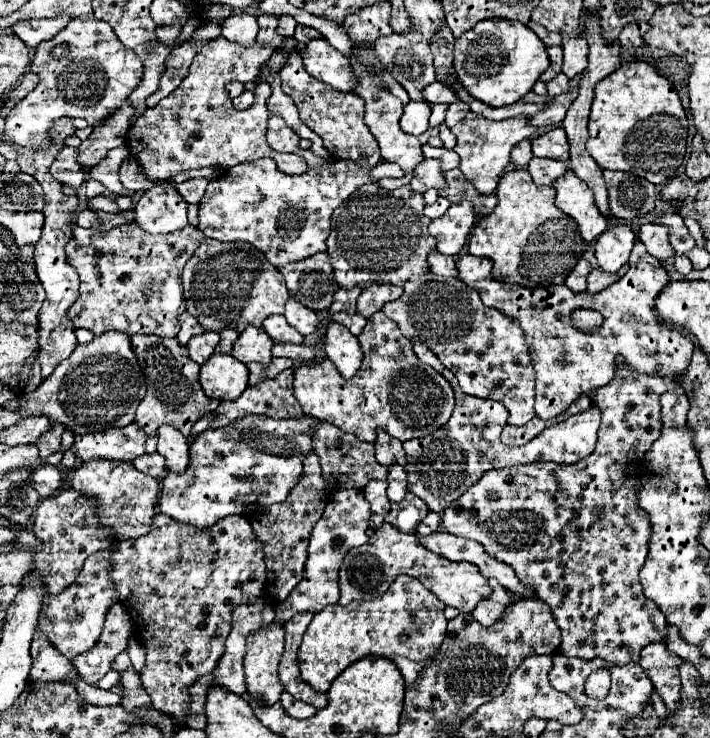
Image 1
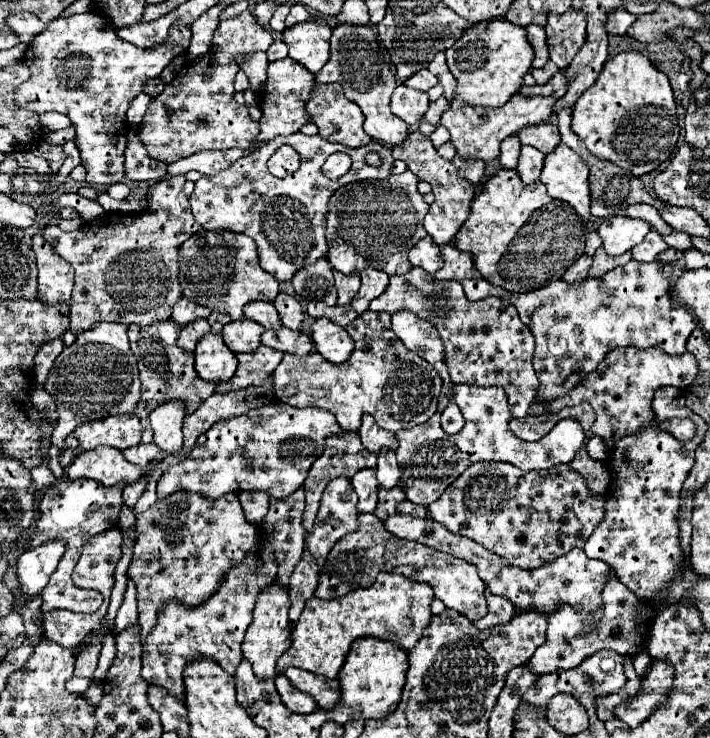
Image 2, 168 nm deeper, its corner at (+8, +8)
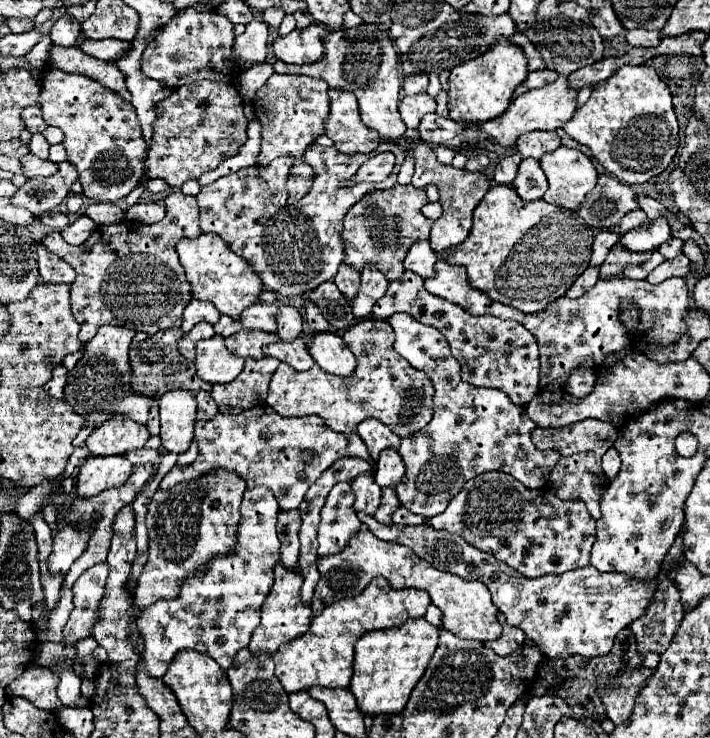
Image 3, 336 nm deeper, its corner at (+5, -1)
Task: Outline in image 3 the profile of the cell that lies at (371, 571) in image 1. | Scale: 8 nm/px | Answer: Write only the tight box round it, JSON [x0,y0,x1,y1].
[311,525,501,641]

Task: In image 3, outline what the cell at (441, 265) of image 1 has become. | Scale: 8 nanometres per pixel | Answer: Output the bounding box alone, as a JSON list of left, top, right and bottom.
[405,241,437,279]

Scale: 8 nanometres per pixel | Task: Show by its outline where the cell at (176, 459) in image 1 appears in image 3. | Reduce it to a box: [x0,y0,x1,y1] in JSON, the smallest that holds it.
[159,391,195,453]

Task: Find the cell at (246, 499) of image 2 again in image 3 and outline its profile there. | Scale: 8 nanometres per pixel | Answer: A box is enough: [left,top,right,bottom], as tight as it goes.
[137,487,279,679]

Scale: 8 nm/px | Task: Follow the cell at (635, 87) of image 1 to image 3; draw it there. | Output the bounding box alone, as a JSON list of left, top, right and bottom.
[563,65,679,185]

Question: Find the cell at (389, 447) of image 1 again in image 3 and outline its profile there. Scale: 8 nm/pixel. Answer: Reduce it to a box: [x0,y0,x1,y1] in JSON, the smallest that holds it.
[357,419,399,461]

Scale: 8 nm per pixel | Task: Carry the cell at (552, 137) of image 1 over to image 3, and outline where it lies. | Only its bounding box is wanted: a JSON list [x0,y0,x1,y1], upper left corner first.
[517,131,561,159]

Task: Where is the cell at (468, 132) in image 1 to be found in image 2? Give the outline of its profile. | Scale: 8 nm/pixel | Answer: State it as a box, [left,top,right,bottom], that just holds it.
[440,94,556,162]

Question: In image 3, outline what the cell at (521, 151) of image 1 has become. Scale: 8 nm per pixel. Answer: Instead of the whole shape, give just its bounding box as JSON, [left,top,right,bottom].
[495,151,521,185]

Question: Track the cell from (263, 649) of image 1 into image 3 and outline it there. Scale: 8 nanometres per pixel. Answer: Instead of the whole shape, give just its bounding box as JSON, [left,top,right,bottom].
[249,565,311,655]

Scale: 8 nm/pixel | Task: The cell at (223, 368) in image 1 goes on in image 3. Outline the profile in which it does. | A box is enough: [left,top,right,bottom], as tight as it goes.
[197,335,243,385]

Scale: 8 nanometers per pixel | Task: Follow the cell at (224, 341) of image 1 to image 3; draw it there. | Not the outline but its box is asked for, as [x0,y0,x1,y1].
[215,315,243,337]

